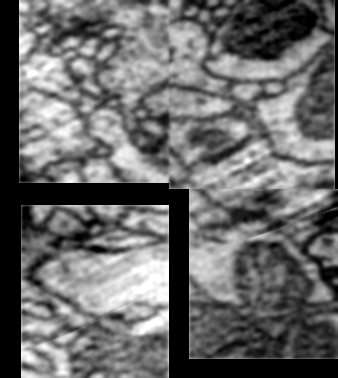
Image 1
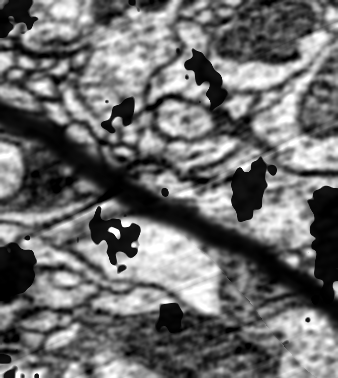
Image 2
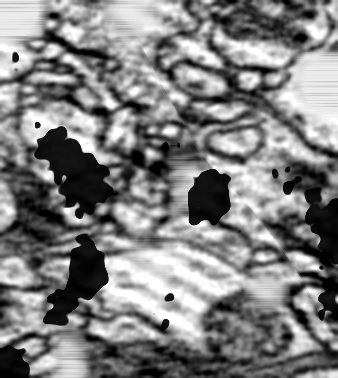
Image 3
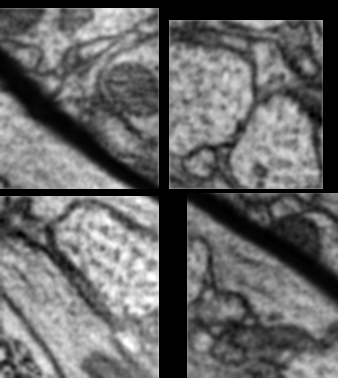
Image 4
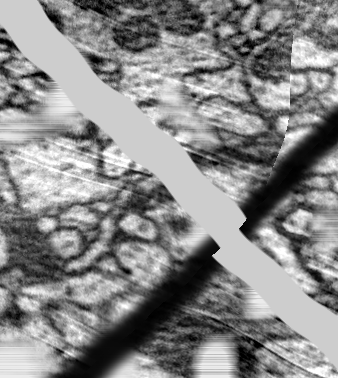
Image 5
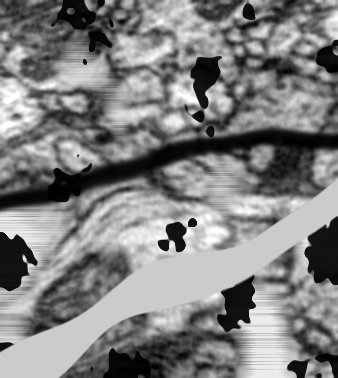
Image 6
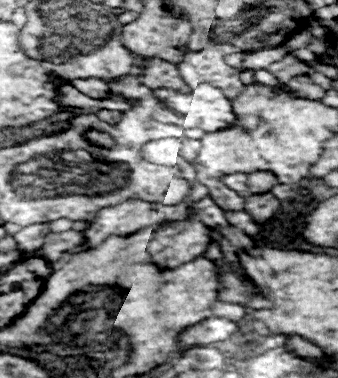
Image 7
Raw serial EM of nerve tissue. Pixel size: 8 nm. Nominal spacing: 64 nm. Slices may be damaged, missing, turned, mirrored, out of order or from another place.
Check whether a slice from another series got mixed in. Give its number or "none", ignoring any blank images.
4

